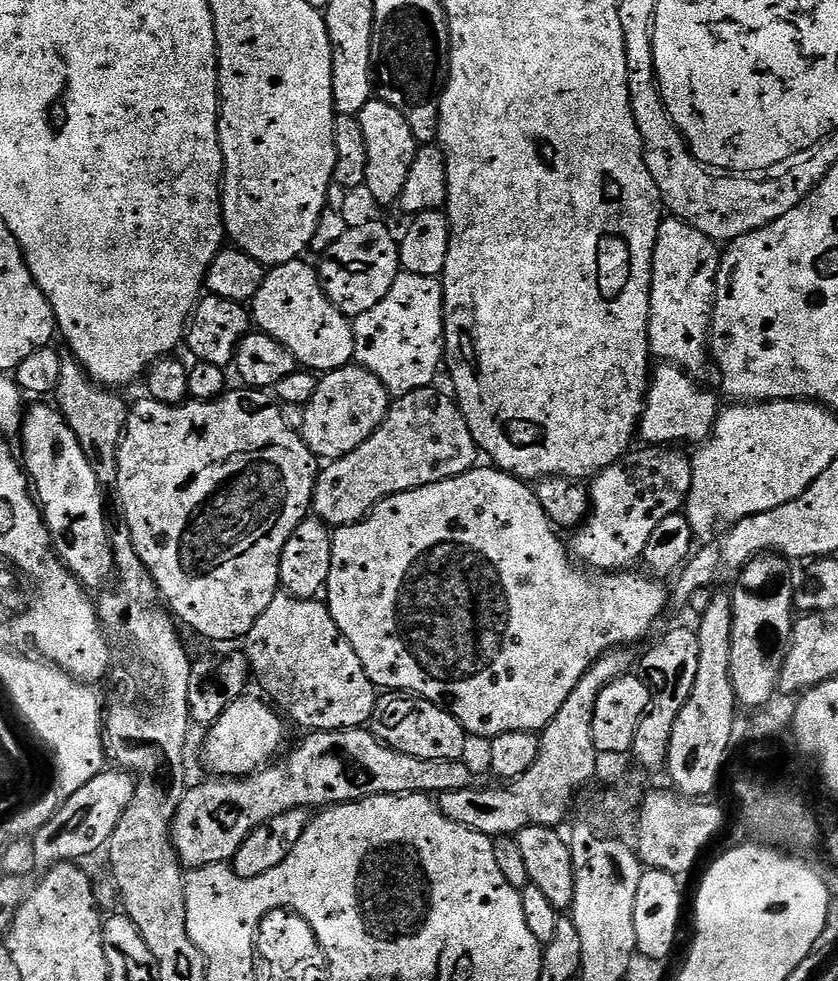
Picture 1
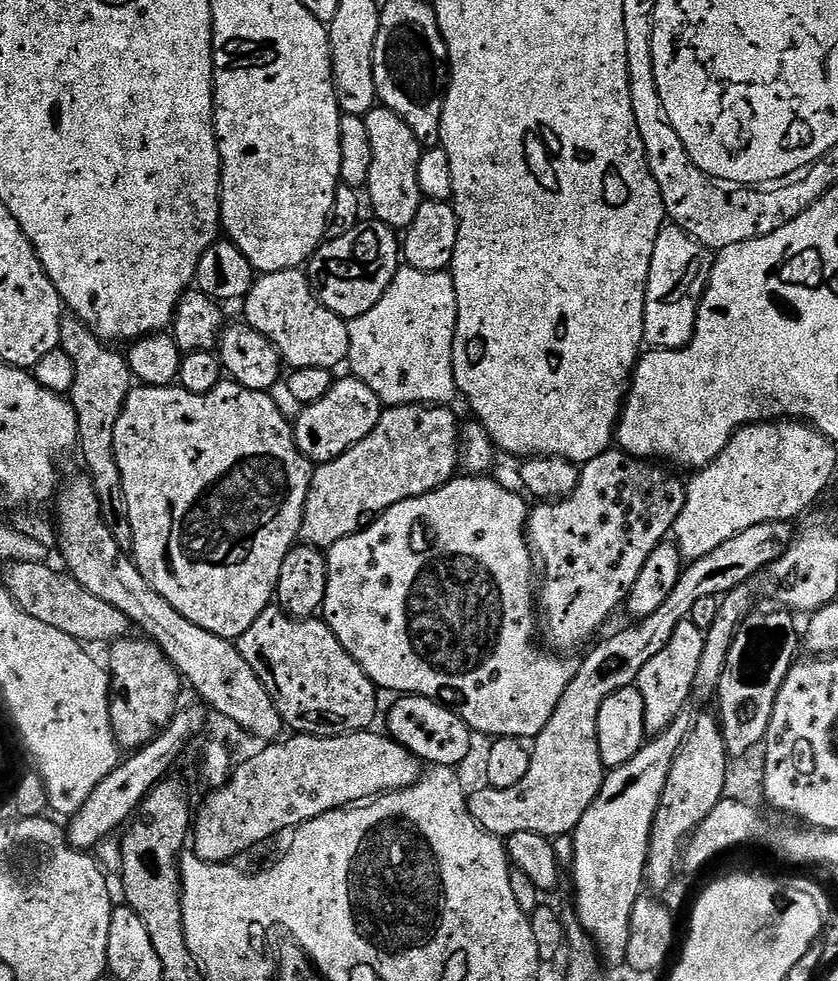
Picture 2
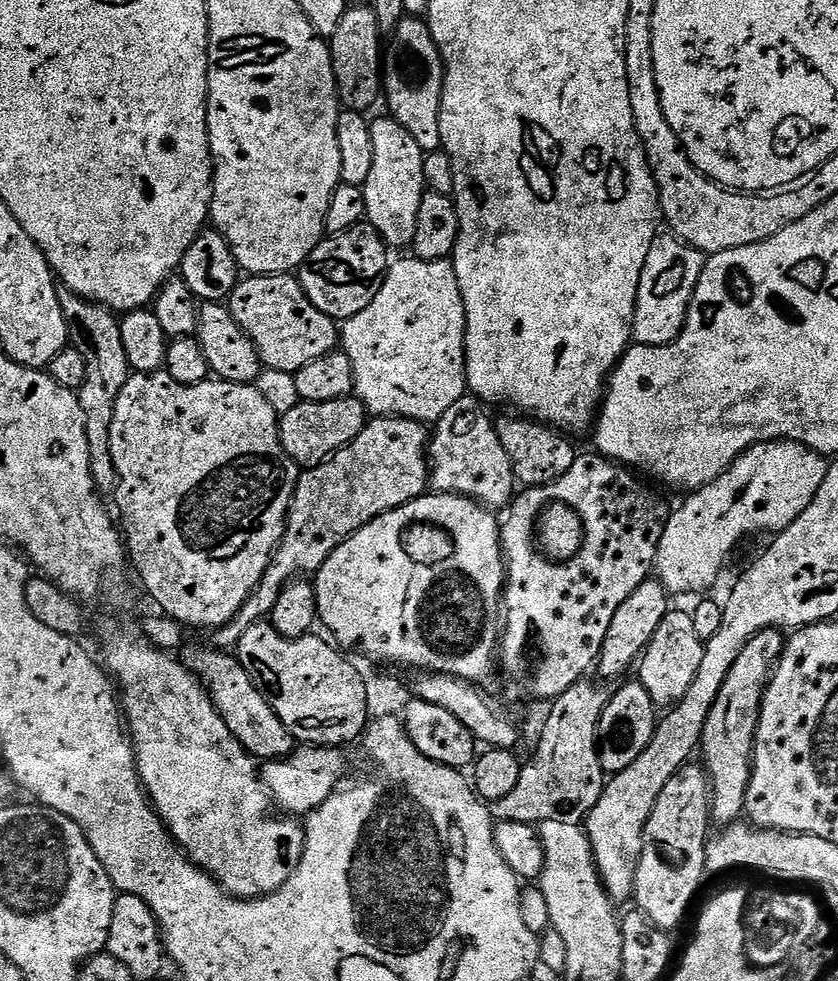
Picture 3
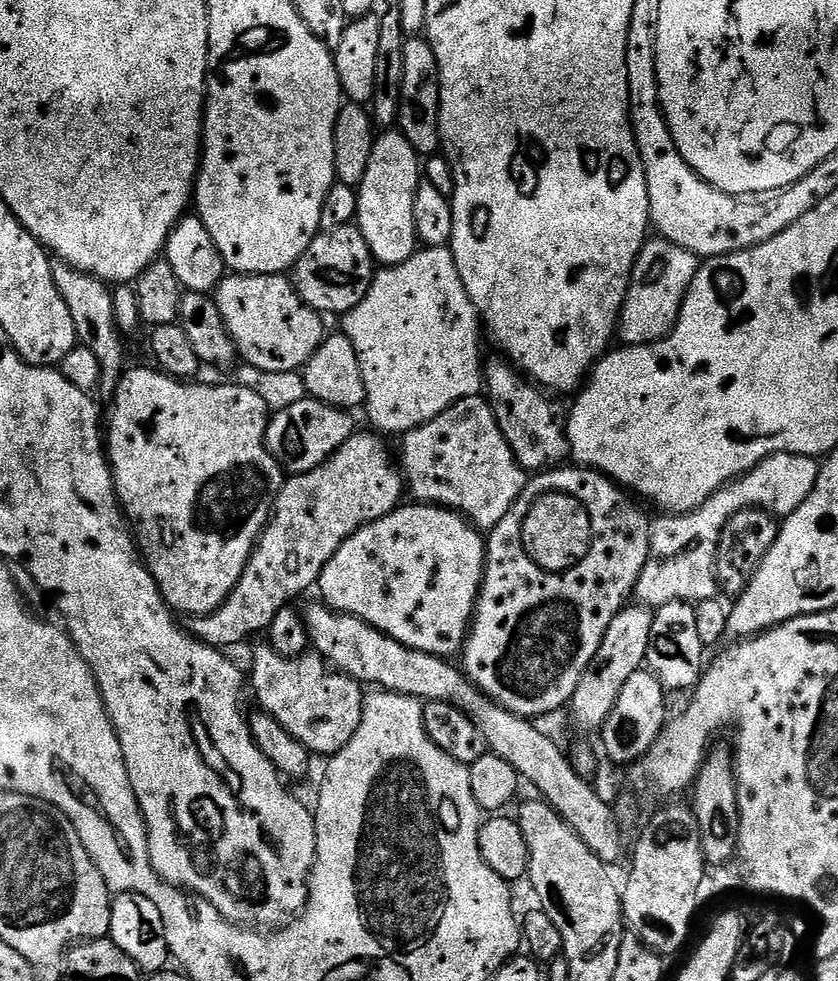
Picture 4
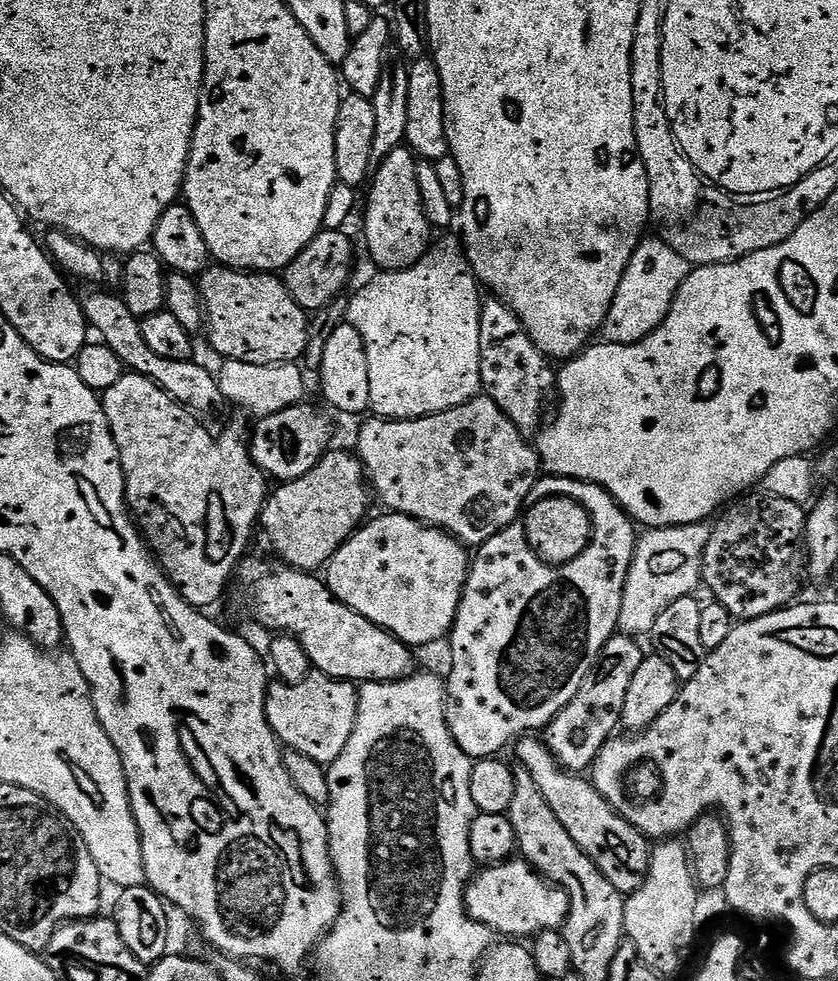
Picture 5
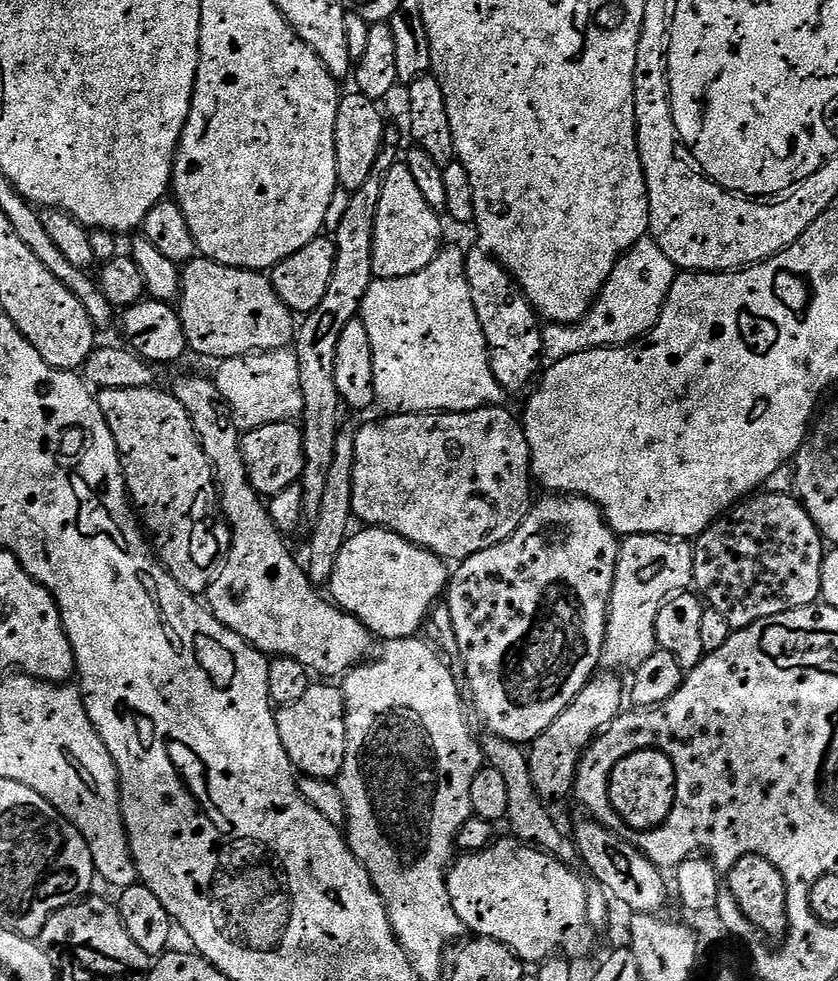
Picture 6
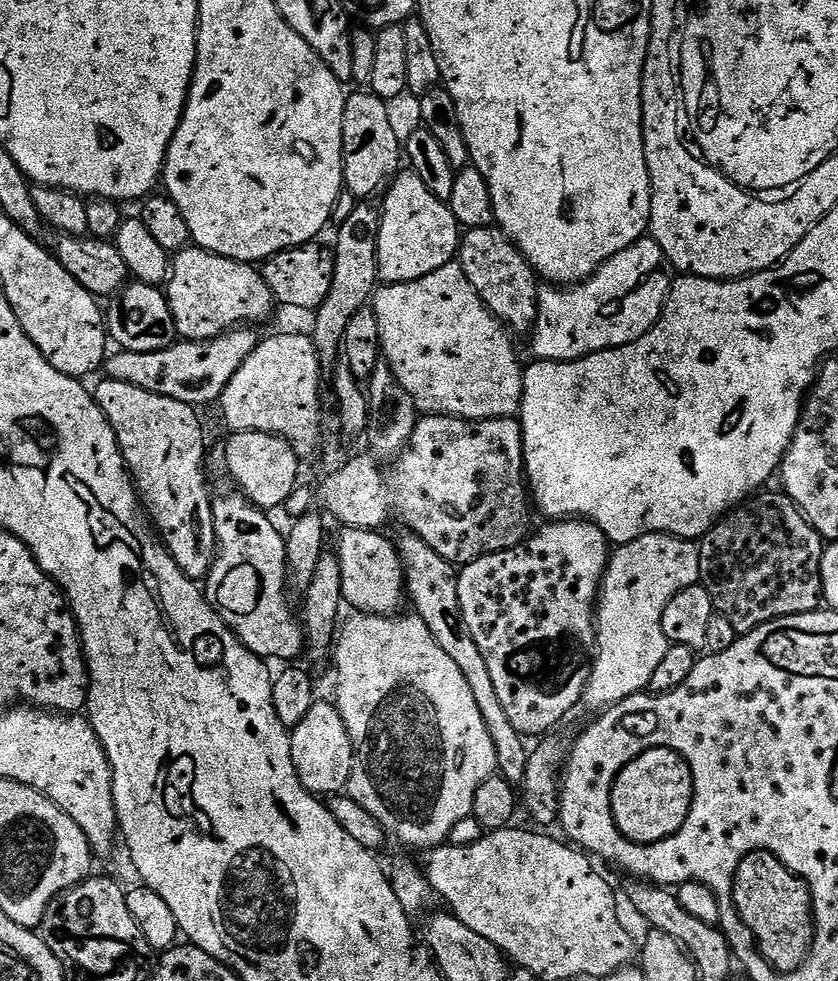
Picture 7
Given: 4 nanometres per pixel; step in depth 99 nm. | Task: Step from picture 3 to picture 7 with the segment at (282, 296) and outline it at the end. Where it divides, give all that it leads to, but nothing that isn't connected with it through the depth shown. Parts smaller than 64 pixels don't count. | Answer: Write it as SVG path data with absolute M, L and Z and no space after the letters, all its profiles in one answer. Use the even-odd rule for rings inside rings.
M195 246L182 248L171 257L170 271L166 281L166 295L168 309L176 327L176 335L186 340L212 340L231 328L259 325L259 320L266 319L271 314L272 308L274 309L272 292L266 286L259 267L240 264L236 260Z

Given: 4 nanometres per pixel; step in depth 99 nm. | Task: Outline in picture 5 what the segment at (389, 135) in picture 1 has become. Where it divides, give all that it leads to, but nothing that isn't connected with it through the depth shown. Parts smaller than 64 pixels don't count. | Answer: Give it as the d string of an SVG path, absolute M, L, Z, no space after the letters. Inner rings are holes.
M402 146L375 165L370 180L372 189L364 208L364 240L368 243L373 262L377 264L375 267L385 272L401 272L403 268L414 266L430 247L430 225L418 190L417 163L412 149Z

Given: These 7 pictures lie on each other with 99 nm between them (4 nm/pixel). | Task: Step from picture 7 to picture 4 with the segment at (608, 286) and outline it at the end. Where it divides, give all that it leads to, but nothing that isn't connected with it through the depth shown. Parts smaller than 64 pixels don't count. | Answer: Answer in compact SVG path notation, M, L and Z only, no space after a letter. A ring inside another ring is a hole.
M663 238L649 239L632 271L628 299L620 312L619 339L624 339L621 341L628 346L655 344L657 340L663 340L676 326L688 288L696 277L697 267L697 256L682 245Z

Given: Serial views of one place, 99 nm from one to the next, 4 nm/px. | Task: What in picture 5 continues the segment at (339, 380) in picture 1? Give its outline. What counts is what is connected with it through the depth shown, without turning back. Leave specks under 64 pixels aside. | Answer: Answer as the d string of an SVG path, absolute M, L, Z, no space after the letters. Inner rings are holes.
M301 402L278 414L263 417L250 435L252 461L273 481L287 482L302 478L302 474L314 470L316 463L329 451L332 424L314 405L308 403Z

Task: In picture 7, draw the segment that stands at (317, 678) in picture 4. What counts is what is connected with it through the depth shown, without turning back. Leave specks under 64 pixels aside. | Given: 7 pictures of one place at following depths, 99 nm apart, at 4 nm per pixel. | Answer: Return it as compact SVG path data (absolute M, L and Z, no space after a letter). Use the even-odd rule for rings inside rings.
M313 703L312 709L290 732L290 754L294 762L294 770L298 774L298 782L305 790L317 798L331 798L343 793L348 786L348 775L352 765L352 743L348 740L348 731L340 718L335 703Z

